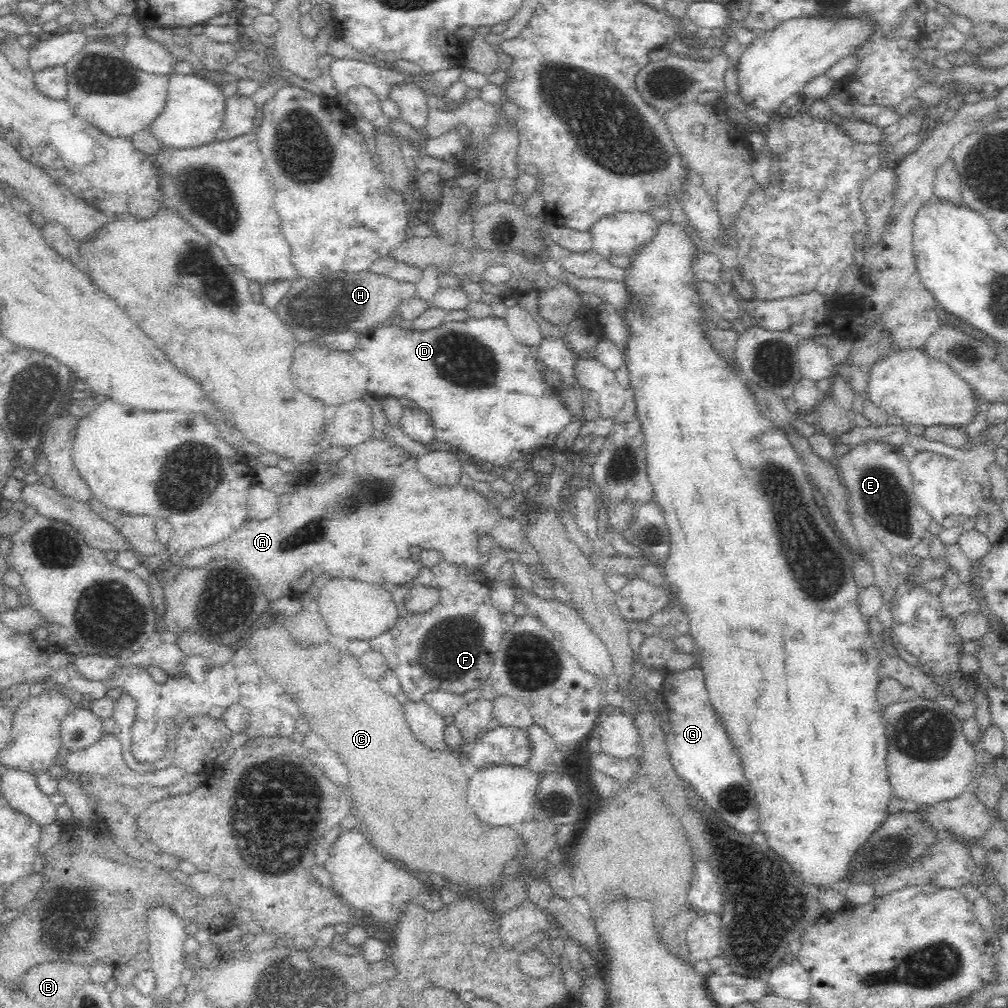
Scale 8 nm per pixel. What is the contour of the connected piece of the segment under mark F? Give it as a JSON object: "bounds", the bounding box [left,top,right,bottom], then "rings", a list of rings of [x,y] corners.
{"bounds":[369,559,507,700],"rings":[[[446,559],[436,566],[423,566],[416,579],[426,586],[437,588],[440,602],[424,614],[411,613],[404,604],[399,605],[396,624],[386,634],[372,638],[369,648],[386,657],[389,669],[399,678],[402,698],[420,700],[433,690],[449,690],[462,695],[466,690],[480,688],[482,682],[489,678],[492,654],[498,650],[498,642],[507,622],[507,617],[490,604],[489,579],[480,568],[469,569]]]}

